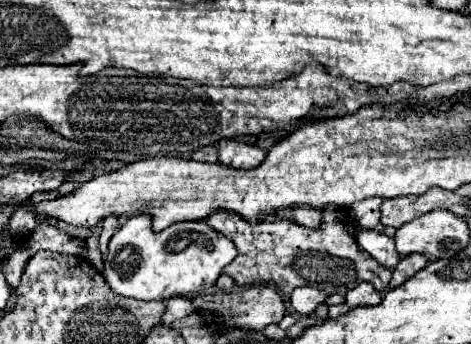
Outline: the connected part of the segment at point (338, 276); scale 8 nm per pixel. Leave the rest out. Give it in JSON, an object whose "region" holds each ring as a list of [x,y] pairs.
{"region":[[[329,204],[323,208],[323,222],[319,228],[305,228],[273,214],[269,214],[263,222],[251,224],[229,210],[215,210],[205,218],[205,222],[235,242],[239,254],[229,266],[225,266],[223,272],[229,274],[241,288],[249,288],[259,282],[273,282],[285,296],[299,286],[319,288],[327,296],[345,296],[351,288],[367,280],[383,292],[391,280],[391,268],[381,266],[363,248],[359,248],[355,234],[349,232],[349,218],[353,220],[351,210]]]}

